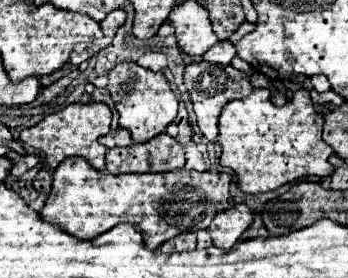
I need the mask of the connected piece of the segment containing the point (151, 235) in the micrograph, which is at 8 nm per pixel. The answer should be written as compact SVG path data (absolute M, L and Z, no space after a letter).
M66 158L52 178L52 192L40 218L64 232L92 240L102 232L128 222L142 236L150 250L160 248L166 240L182 234L208 228L214 214L230 208L230 174L218 172L196 172L196 170L174 170L158 174L122 174L114 176L104 170L92 168L82 158Z

